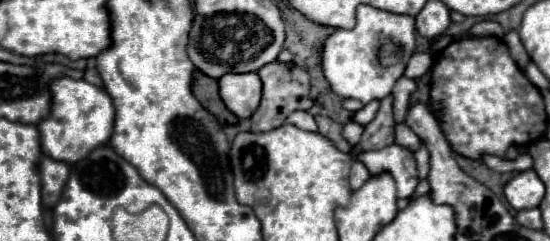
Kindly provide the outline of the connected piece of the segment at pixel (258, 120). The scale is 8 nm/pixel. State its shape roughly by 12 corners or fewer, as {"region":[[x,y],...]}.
{"region":[[294,63],[258,71],[264,91],[252,133],[310,109],[310,77]]}

